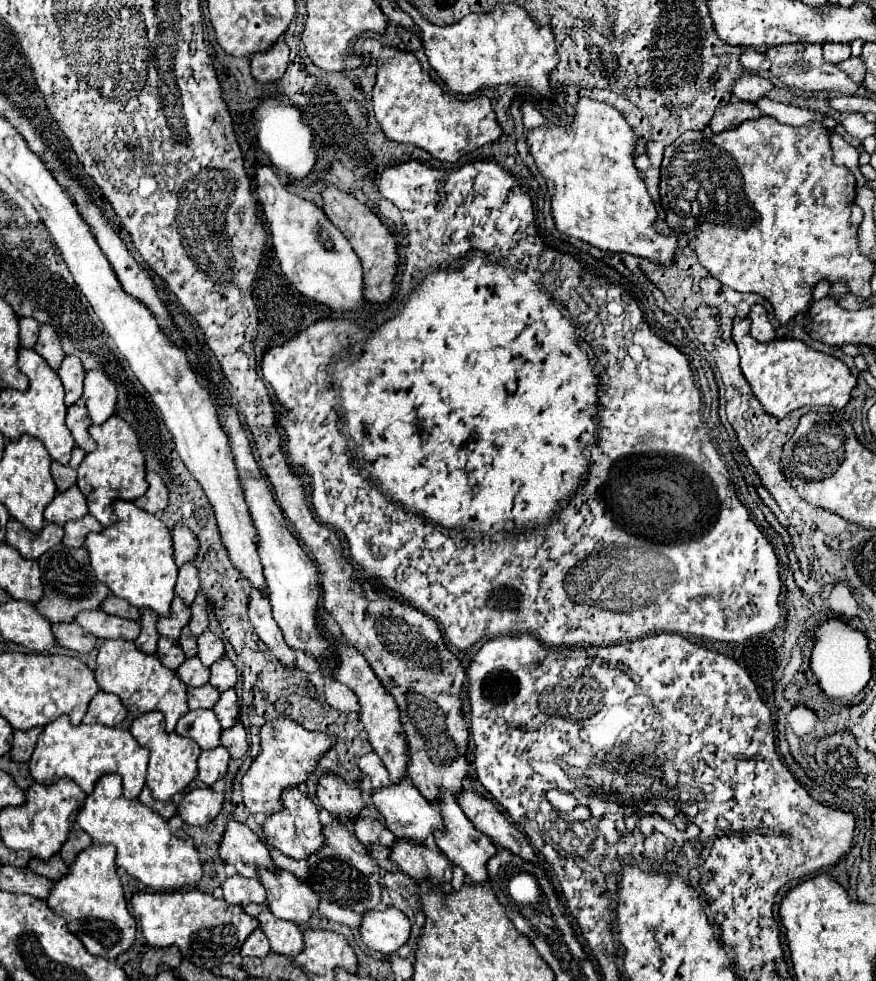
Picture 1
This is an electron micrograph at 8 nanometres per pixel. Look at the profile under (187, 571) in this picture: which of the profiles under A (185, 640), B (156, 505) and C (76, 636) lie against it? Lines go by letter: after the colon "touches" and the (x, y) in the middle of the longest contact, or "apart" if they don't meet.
A: apart
B: apart
C: apart

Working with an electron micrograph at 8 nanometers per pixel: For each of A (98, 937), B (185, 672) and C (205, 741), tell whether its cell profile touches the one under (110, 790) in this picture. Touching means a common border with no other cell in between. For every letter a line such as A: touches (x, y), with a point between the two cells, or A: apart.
A: touches (115, 851)
B: apart
C: apart

